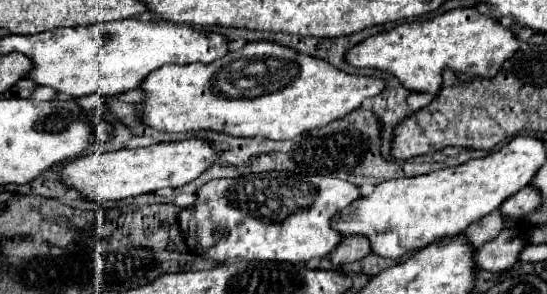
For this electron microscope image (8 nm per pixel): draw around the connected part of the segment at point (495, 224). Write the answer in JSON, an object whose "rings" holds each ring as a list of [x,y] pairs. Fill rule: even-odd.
{"rings":[[[493,212],[473,222],[471,228],[467,226],[467,232],[461,232],[461,236],[467,240],[469,246],[475,248],[483,242],[491,242],[491,238],[495,238],[495,234],[499,234],[501,230],[503,230],[503,220],[499,218],[499,212]]]}

